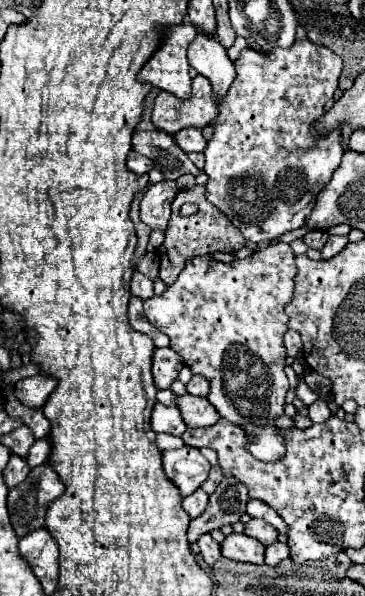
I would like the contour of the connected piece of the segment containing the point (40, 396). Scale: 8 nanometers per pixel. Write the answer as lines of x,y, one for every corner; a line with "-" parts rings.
38,373
34,377
16,383
16,397
20,399
20,403
26,403
28,407
42,407
48,395
54,391
54,387
56,387
56,379

